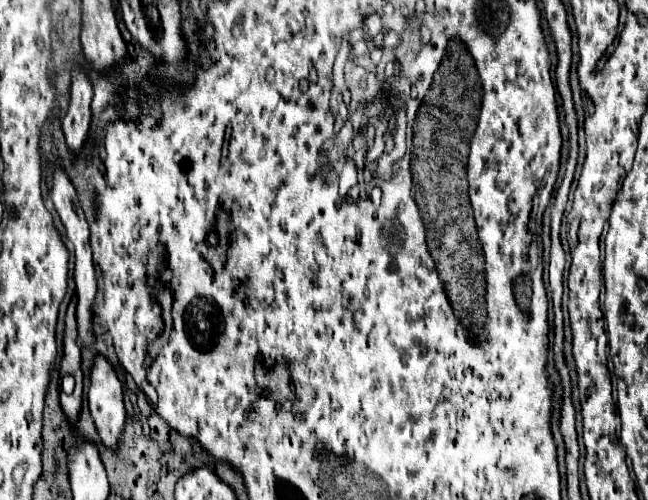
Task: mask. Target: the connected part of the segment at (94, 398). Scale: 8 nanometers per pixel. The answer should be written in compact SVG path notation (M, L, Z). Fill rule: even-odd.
M96 355L90 369L88 407L102 441L108 447L118 447L120 433L126 423L126 411L122 403L122 385L112 365Z

